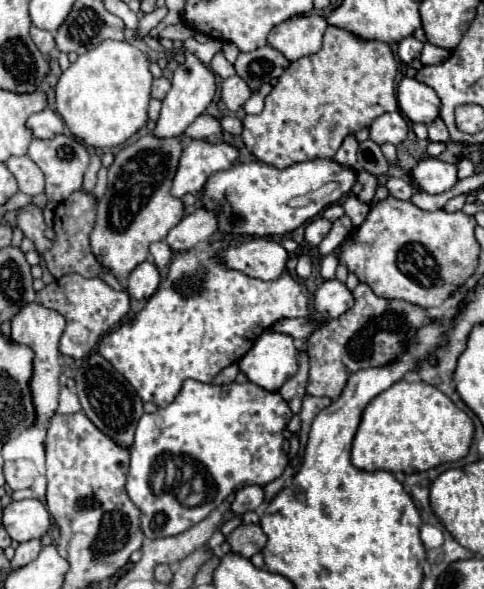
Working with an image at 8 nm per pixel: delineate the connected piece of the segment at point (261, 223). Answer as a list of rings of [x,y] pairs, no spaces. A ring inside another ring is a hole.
[[[314,158],[278,170],[264,162],[234,164],[230,170],[212,174],[202,196],[206,208],[222,204],[218,228],[232,236],[284,236],[318,216],[324,208],[344,198],[356,184],[356,168],[342,166],[332,158]]]

